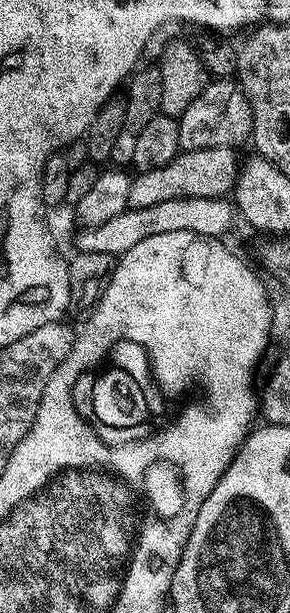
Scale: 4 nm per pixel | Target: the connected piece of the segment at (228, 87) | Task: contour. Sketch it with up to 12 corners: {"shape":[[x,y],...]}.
{"shape":[[216,78],[178,116],[179,146],[238,148],[251,103]]}

